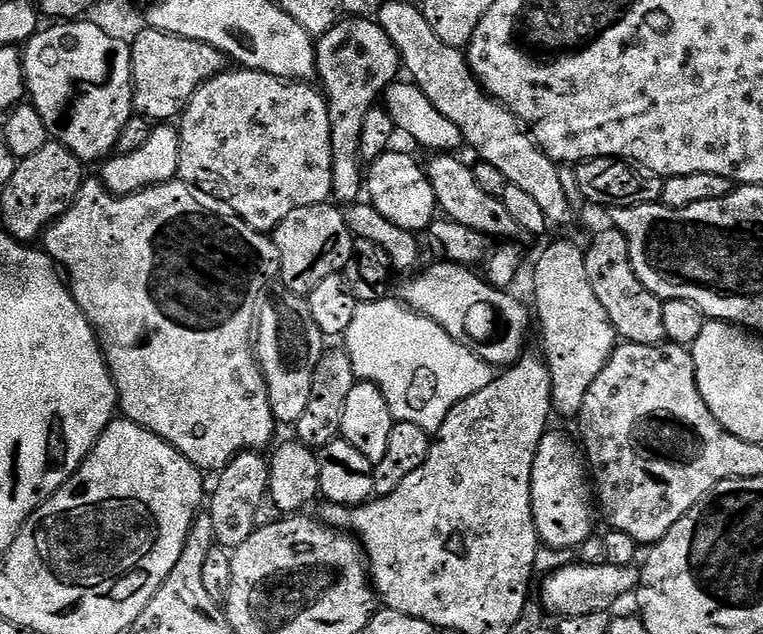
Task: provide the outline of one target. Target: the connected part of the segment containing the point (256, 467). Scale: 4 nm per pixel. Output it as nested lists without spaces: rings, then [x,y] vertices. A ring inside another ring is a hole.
[[[259,451],[241,452],[235,456],[223,472],[219,473],[216,489],[211,489],[210,504],[212,500],[212,509],[210,515],[214,522],[214,534],[216,543],[229,550],[234,550],[250,538],[250,534],[255,532],[258,527],[258,521],[261,519],[260,507],[266,504],[268,490],[268,466],[269,461],[264,460]]]

